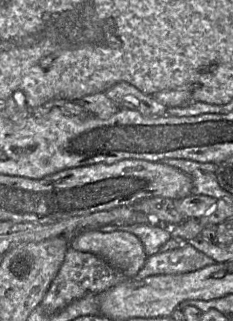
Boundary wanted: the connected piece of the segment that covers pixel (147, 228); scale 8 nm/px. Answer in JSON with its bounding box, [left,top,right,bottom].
[98,223,172,257]

